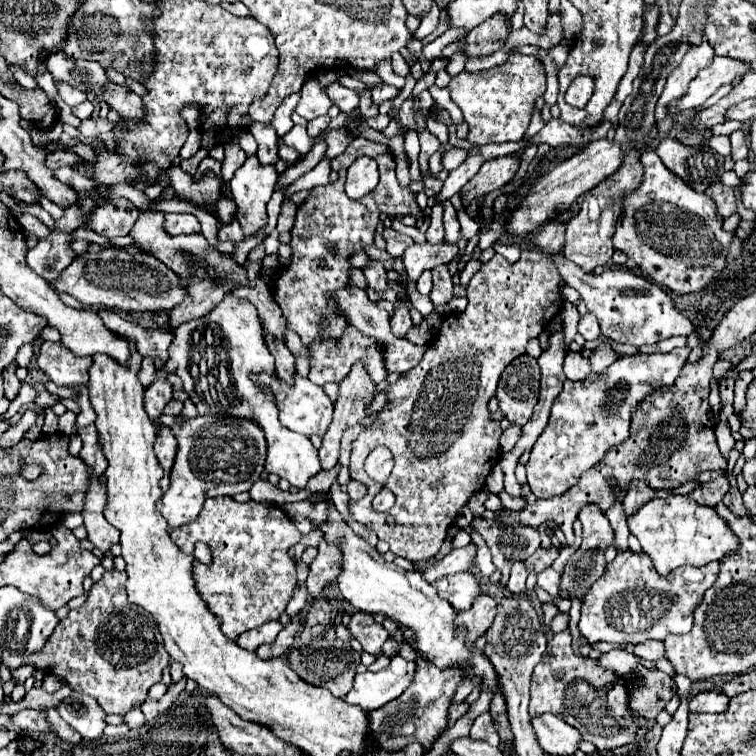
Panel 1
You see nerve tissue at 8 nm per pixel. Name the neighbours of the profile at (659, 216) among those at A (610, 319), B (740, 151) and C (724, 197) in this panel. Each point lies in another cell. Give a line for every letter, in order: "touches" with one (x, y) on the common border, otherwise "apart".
A: touches (657, 283)
B: apart
C: touches (715, 205)

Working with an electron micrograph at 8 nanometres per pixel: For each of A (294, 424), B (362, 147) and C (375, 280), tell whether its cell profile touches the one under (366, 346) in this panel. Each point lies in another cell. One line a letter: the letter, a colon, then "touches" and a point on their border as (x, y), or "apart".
A: touches (313, 382)
B: touches (329, 337)
C: apart

